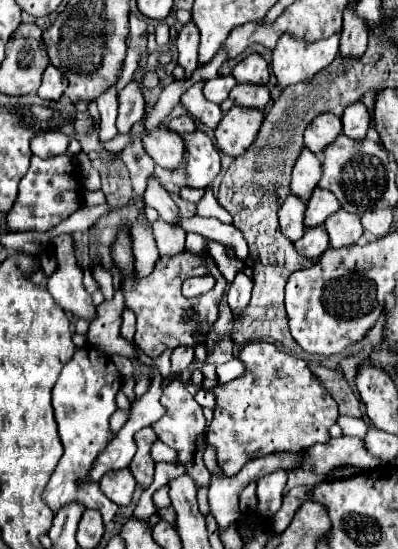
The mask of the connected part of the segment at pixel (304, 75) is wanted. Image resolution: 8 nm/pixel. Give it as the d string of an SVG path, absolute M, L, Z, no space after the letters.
M285 34L273 50L271 68L281 88L307 82L321 70L325 70L337 56L339 36L331 36L319 42L303 42Z

